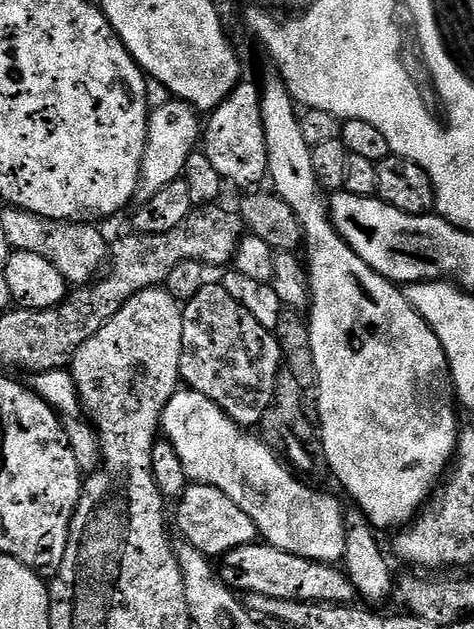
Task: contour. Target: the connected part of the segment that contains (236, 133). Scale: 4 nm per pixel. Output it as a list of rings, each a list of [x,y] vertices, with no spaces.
[[[256,82],[238,83],[237,88],[214,111],[208,112],[203,127],[203,150],[207,161],[215,165],[215,170],[226,184],[253,189],[266,182],[269,173],[267,137],[263,133],[261,88]]]

